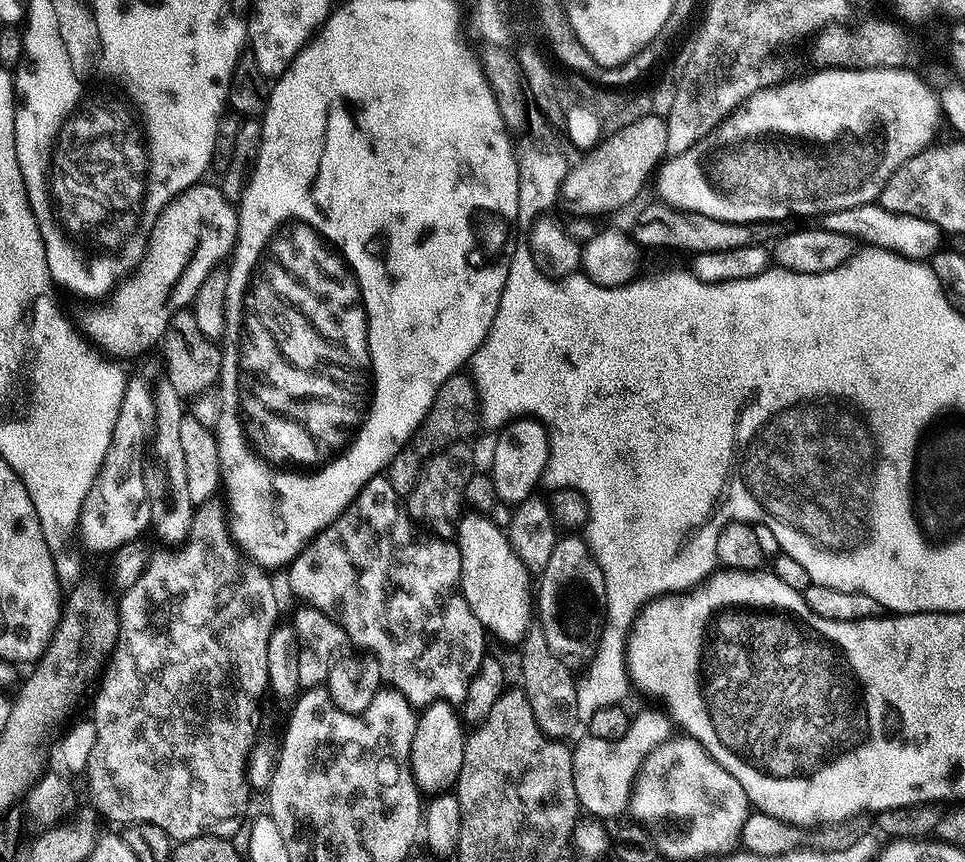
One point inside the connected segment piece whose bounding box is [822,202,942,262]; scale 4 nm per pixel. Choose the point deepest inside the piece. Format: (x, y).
(915, 238)

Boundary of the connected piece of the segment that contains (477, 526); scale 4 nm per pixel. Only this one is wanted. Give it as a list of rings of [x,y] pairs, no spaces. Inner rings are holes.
[[[464,514],[456,525],[454,542],[460,551],[460,590],[474,618],[478,618],[489,637],[497,636],[501,645],[519,645],[534,624],[534,580],[528,568],[513,554],[505,529],[501,525],[499,528],[487,515]]]

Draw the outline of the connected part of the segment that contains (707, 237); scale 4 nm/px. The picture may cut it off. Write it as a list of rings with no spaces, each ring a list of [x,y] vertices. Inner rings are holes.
[[[655,202],[636,216],[636,225],[630,228],[630,235],[637,244],[648,248],[669,248],[672,252],[709,252],[710,250],[738,250],[738,246],[761,243],[756,232],[742,232],[742,224],[706,218],[706,214],[681,212],[669,208],[662,202]]]

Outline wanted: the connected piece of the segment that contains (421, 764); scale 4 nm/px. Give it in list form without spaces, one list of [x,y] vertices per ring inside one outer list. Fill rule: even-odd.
[[[439,700],[419,713],[409,763],[412,764],[412,778],[421,793],[447,793],[455,785],[464,761],[465,739],[461,713],[453,705]]]

